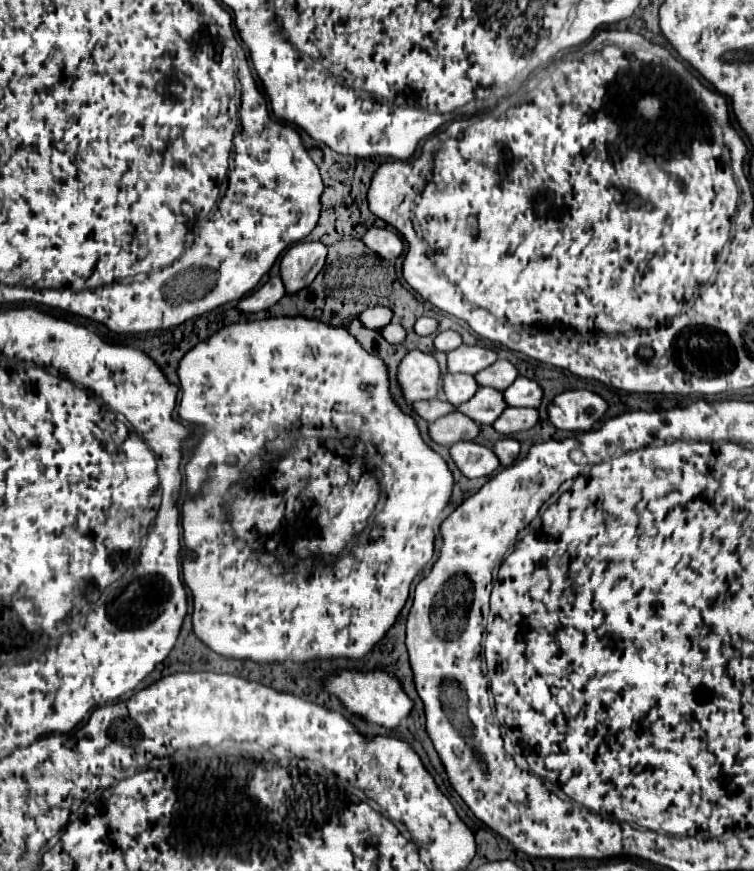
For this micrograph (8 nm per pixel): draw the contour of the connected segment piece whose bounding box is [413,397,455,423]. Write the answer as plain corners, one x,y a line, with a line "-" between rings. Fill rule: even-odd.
443,397
433,399
433,401
419,401
419,403
413,405
413,409
415,409
423,419
427,419
429,423
433,423
435,419
439,419
439,417
443,417
443,415
455,411
455,407
453,407
451,403
447,403

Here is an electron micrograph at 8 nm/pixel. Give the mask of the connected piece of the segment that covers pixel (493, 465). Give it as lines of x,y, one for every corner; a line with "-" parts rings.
473,441
455,443
451,447
451,457
467,479
487,477
501,467
499,457
493,453
491,447
485,447

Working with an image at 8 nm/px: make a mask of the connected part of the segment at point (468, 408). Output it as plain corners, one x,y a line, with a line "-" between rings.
479,387
475,397
459,405
457,409
479,425
493,425
495,419
503,413
503,409
507,409
507,403
501,391
495,391
491,387

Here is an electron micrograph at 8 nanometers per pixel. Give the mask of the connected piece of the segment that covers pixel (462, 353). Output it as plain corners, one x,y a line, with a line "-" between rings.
461,345
459,349
447,353
447,369
451,373
475,375
485,367
493,365
495,361
497,361
497,353
493,349
477,347
477,345

